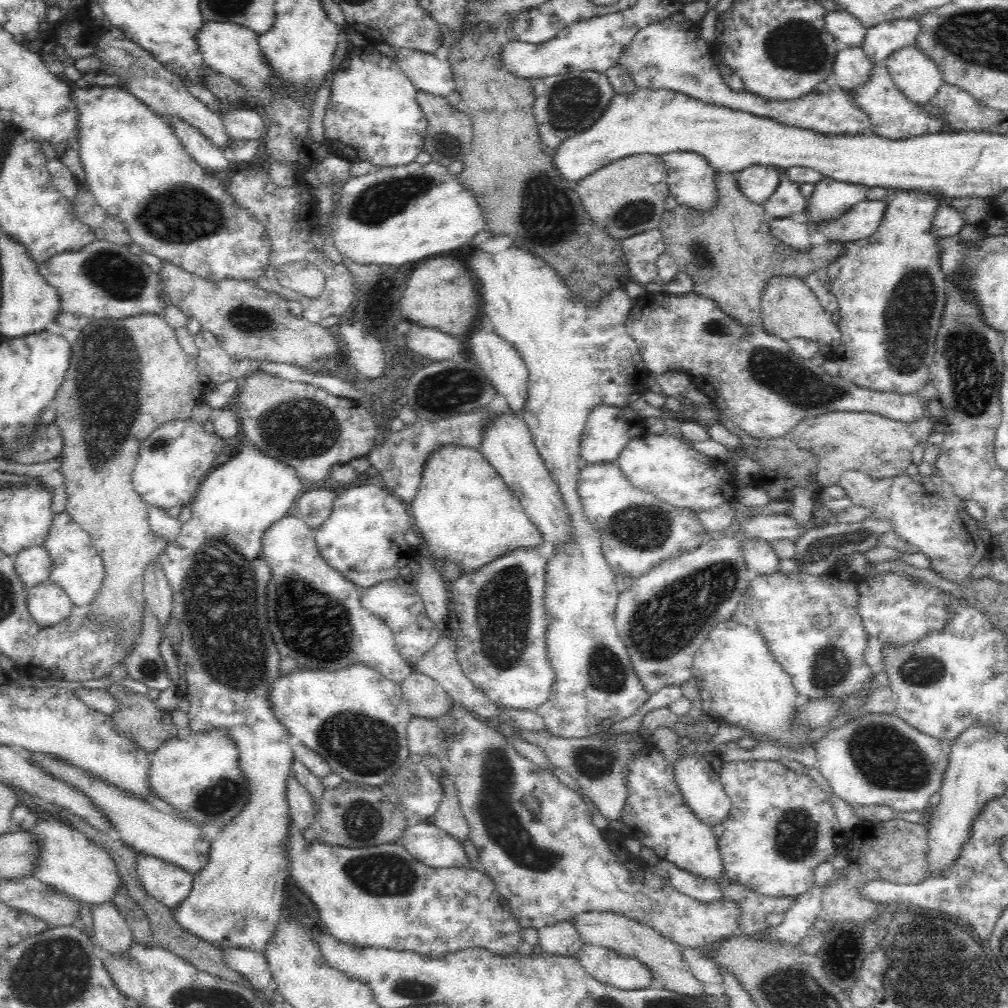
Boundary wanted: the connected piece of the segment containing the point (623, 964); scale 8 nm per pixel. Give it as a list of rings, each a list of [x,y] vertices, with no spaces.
[[[585,944],[577,959],[588,975],[609,987],[629,991],[654,986],[651,970],[645,964],[608,947]]]

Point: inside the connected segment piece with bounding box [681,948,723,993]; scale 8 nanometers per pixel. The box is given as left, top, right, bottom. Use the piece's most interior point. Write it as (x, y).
(705, 971)

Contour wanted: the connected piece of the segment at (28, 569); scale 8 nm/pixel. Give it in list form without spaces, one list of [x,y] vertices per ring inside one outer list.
[[[44,545],[31,546],[18,552],[14,560],[14,571],[26,590],[48,581],[51,568],[52,559]]]

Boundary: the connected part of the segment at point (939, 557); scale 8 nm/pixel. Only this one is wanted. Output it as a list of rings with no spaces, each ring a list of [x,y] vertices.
[[[849,470],[842,474],[838,486],[852,500],[852,504],[860,505],[870,511],[870,519],[888,519],[898,534],[898,539],[902,543],[911,544],[917,548],[917,552],[922,552],[930,560],[931,570],[940,574],[942,578],[960,584],[970,576],[974,566],[985,557],[984,551],[980,549],[974,527],[977,522],[965,511],[963,499],[956,496],[952,486],[946,483],[940,476],[934,474],[927,478],[918,474],[908,477],[906,474],[886,478],[884,480],[873,480],[866,473],[858,470]]]

